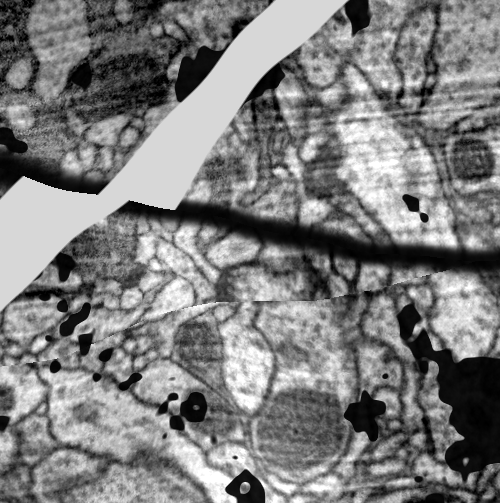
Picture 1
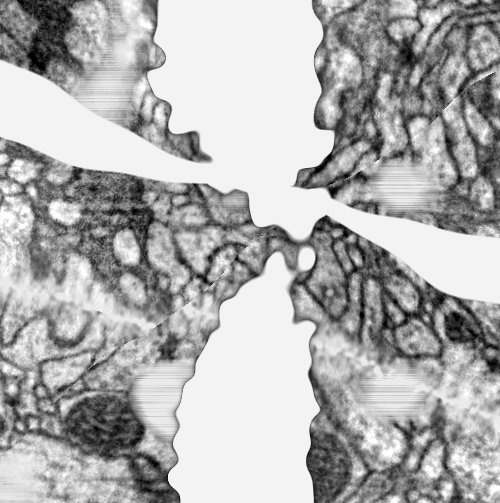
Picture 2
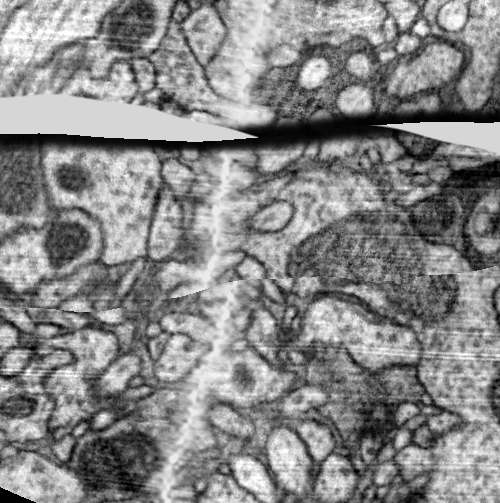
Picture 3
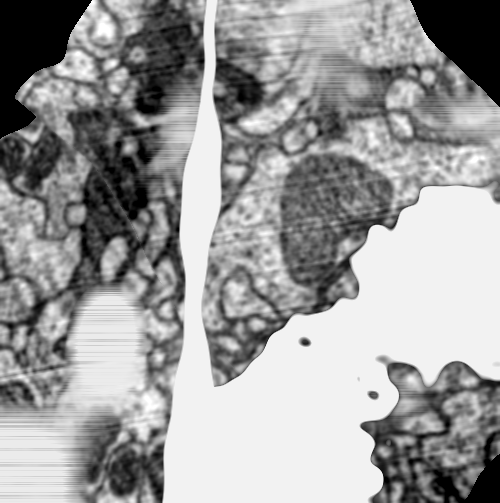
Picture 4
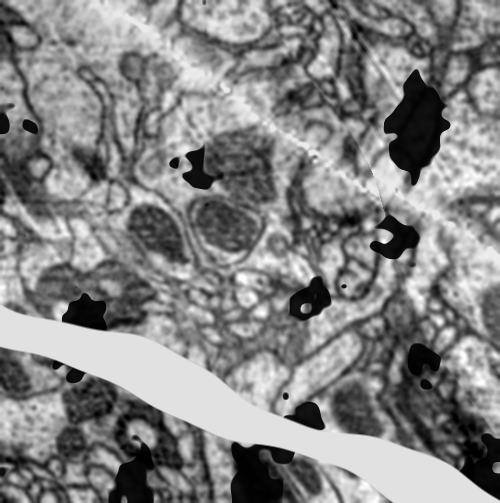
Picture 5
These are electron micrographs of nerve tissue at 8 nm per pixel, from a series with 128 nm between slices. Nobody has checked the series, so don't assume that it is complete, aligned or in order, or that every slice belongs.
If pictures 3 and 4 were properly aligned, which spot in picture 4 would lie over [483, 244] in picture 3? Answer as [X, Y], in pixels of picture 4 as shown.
[367, 94]

